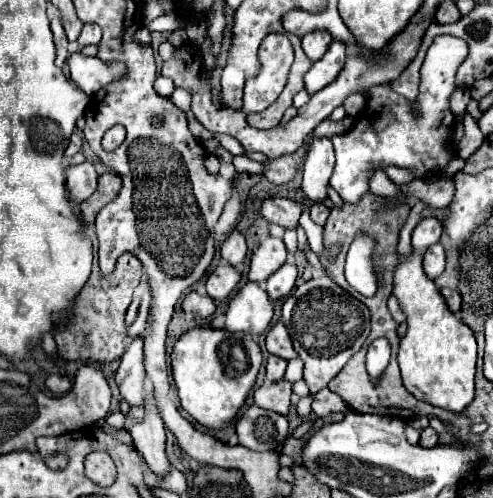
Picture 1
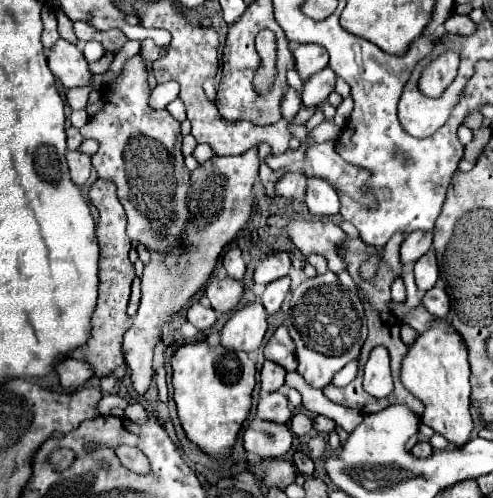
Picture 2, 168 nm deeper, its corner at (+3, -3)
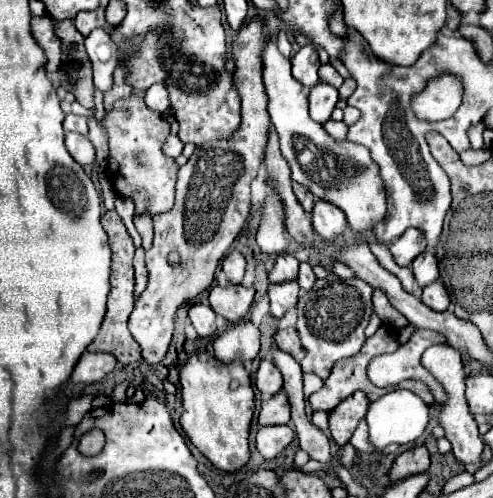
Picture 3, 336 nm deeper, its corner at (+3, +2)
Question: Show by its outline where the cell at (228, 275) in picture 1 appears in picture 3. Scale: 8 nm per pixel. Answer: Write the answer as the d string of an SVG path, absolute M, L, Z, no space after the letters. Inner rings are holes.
M217 284L209 292L209 302L219 316L227 318L229 322L239 322L249 312L253 304L253 294L255 288L245 288L241 284Z

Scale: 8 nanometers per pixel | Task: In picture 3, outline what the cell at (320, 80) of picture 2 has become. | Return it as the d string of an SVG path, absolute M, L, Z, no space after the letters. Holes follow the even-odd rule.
M319 82L311 92L309 92L309 112L311 112L311 118L315 122L325 122L329 120L335 104L339 100L339 92L337 88L325 84L325 82Z

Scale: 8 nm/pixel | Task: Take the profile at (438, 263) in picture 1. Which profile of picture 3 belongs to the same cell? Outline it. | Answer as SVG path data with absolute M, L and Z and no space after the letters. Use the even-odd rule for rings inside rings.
M421 252L421 254L413 260L411 270L413 270L415 280L417 280L417 284L419 284L421 288L427 286L427 284L431 284L431 282L435 282L435 280L439 278L437 258L435 258L435 254L431 254L431 252Z

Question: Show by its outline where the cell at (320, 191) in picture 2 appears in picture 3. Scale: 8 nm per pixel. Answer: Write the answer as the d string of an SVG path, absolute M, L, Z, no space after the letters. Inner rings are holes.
M317 200L311 212L313 228L325 242L341 242L343 232L347 228L345 214L335 204L329 204L327 200Z

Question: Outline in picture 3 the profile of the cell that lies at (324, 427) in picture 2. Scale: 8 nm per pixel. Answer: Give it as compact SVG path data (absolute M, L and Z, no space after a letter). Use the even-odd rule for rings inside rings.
M355 392L345 398L337 408L329 410L329 430L339 446L345 446L357 428L357 422L365 416L369 400L363 392Z

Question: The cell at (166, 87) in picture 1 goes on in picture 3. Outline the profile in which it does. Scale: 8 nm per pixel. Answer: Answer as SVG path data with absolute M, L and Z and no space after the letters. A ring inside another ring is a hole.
M153 84L147 92L145 92L145 104L147 108L163 114L169 108L169 92L163 84Z

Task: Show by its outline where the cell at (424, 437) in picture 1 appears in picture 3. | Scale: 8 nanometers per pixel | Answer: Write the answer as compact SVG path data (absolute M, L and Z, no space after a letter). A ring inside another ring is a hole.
M417 444L405 452L401 452L391 470L389 470L389 478L395 482L395 480L401 480L409 474L417 474L417 472L425 472L429 468L429 452L427 452L427 446L425 444Z

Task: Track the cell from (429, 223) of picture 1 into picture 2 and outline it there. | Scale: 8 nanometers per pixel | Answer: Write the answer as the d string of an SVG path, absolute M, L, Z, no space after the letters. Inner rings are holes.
M413 231L405 237L401 243L401 263L415 263L419 257L423 257L433 243L433 233L429 231Z

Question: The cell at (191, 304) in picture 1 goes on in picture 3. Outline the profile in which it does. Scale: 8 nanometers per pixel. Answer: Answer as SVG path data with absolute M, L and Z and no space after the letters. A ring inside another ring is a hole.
M193 304L189 308L189 318L191 318L191 322L193 322L193 326L201 338L209 338L215 334L215 330L217 330L215 312L209 306Z

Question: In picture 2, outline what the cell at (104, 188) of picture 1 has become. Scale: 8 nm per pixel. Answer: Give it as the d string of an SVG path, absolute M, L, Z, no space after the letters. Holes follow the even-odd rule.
M97 179L93 183L87 199L99 209L99 223L97 223L97 239L99 239L99 247L101 247L99 301L97 301L95 313L93 313L93 335L91 335L89 343L85 345L85 351L83 351L83 347L79 347L71 353L71 357L79 359L79 361L87 361L89 365L93 365L97 377L105 377L105 375L113 373L125 361L121 343L123 343L123 333L131 325L131 319L127 315L127 301L129 301L129 293L131 293L131 281L135 279L135 269L129 263L131 241L125 233L127 217L125 217L123 205L119 203L119 199L115 195L115 185L111 181Z

